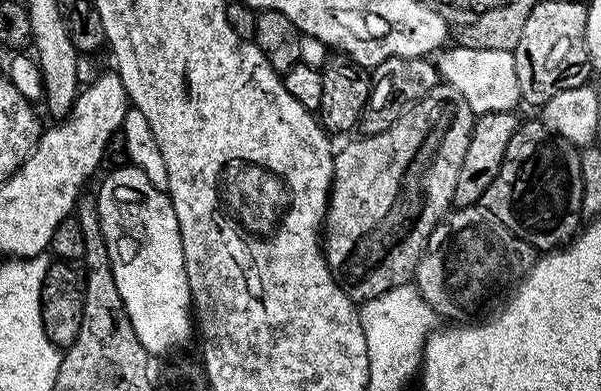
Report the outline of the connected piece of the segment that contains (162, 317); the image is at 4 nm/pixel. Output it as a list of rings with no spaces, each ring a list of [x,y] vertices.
[[[123,167],[105,175],[96,204],[112,259],[112,275],[116,275],[116,291],[120,291],[132,331],[147,354],[170,353],[188,344],[190,332],[196,329],[176,211],[169,196],[157,190],[144,171]]]

